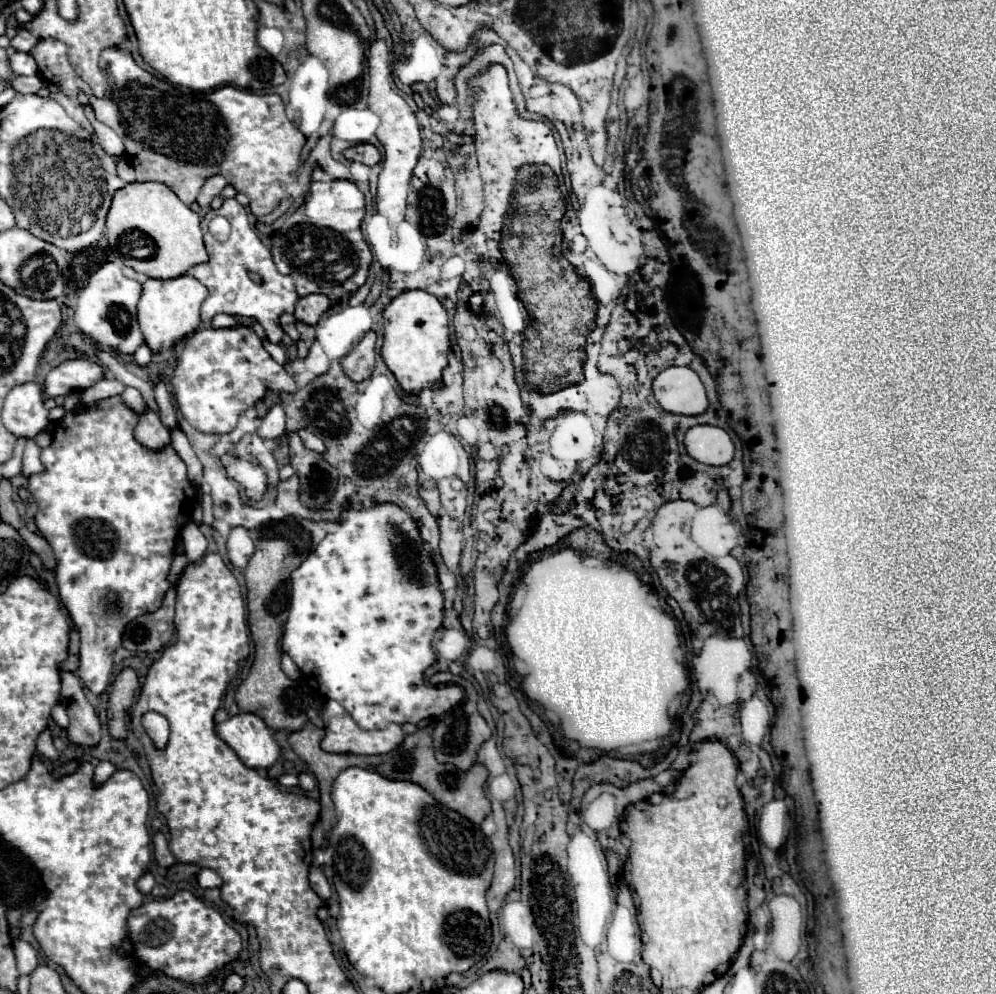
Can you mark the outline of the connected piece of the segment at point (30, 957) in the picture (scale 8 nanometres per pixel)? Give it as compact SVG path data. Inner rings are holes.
M13 940L13 950L15 950L15 956L17 956L17 970L21 974L29 976L39 966L35 948L31 944L27 944L25 940Z

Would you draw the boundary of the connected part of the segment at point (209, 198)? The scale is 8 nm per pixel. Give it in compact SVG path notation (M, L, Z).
M213 176L213 178L209 178L209 180L205 182L201 194L197 196L197 204L199 204L201 208L209 208L209 204L213 202L213 198L219 196L225 186L227 186L227 180L225 180L223 176Z

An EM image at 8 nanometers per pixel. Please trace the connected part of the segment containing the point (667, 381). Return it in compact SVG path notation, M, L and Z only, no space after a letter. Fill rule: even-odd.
M669 366L653 380L653 394L663 410L697 416L707 410L707 396L699 376L691 368Z

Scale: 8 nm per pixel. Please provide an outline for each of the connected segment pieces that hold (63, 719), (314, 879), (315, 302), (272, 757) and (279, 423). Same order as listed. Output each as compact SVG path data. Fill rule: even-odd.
M57 702L51 710L51 718L61 728L67 728L69 725L69 716L67 716L67 706L69 702Z
M311 868L309 870L309 882L311 882L311 888L321 896L321 898L329 898L331 896L331 886L325 878L325 874L321 872L321 868Z
M311 294L309 298L301 298L295 306L295 318L297 322L315 326L319 322L319 318L327 312L329 308L329 298L325 298L323 294Z
M241 712L215 724L215 734L225 740L249 768L269 768L279 758L279 746L271 730L255 714Z
M273 406L259 424L261 438L279 438L285 434L285 412L281 406Z

